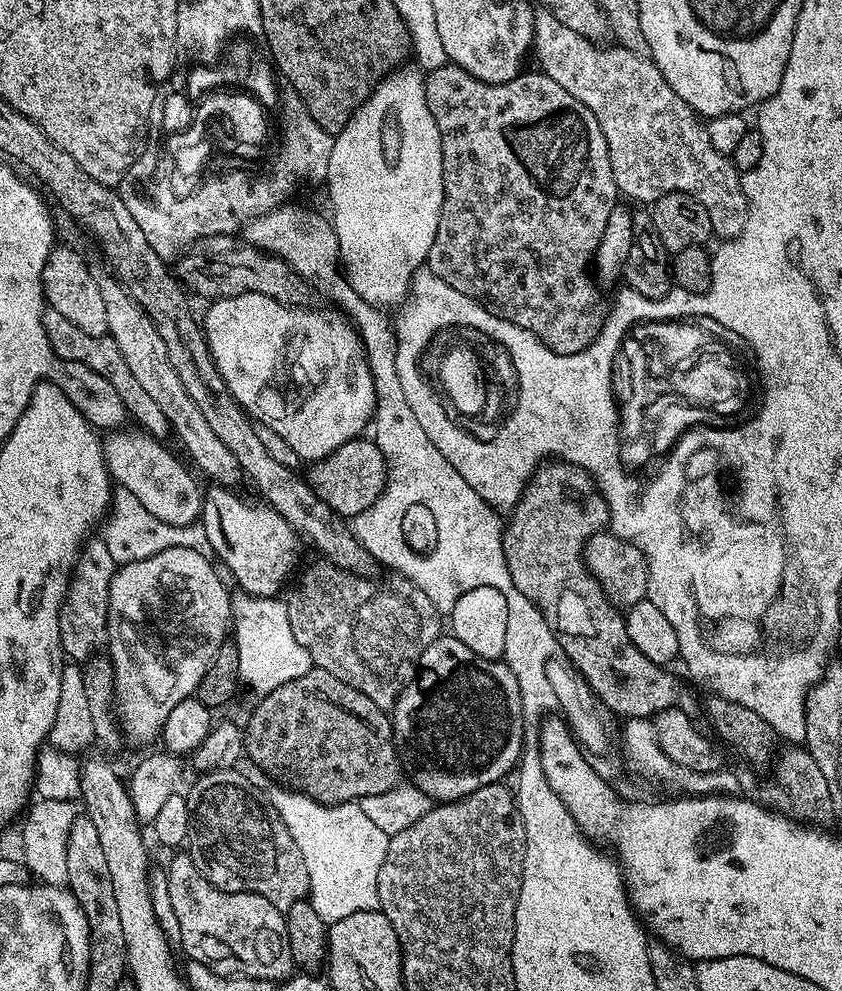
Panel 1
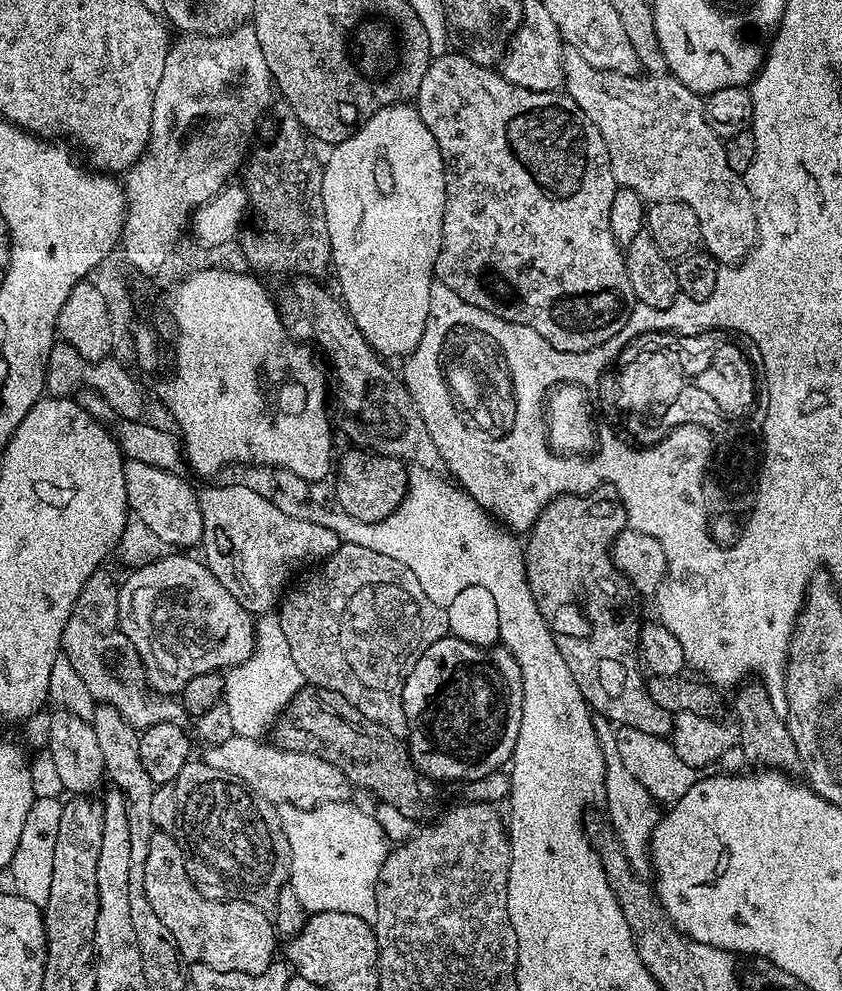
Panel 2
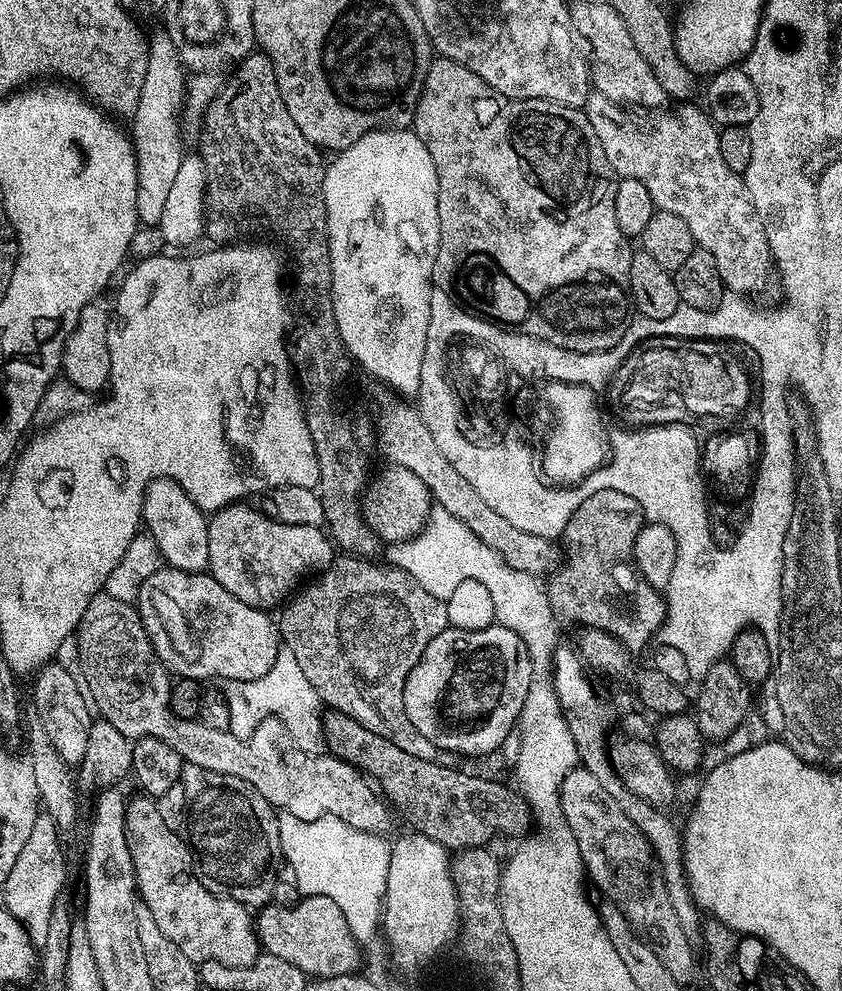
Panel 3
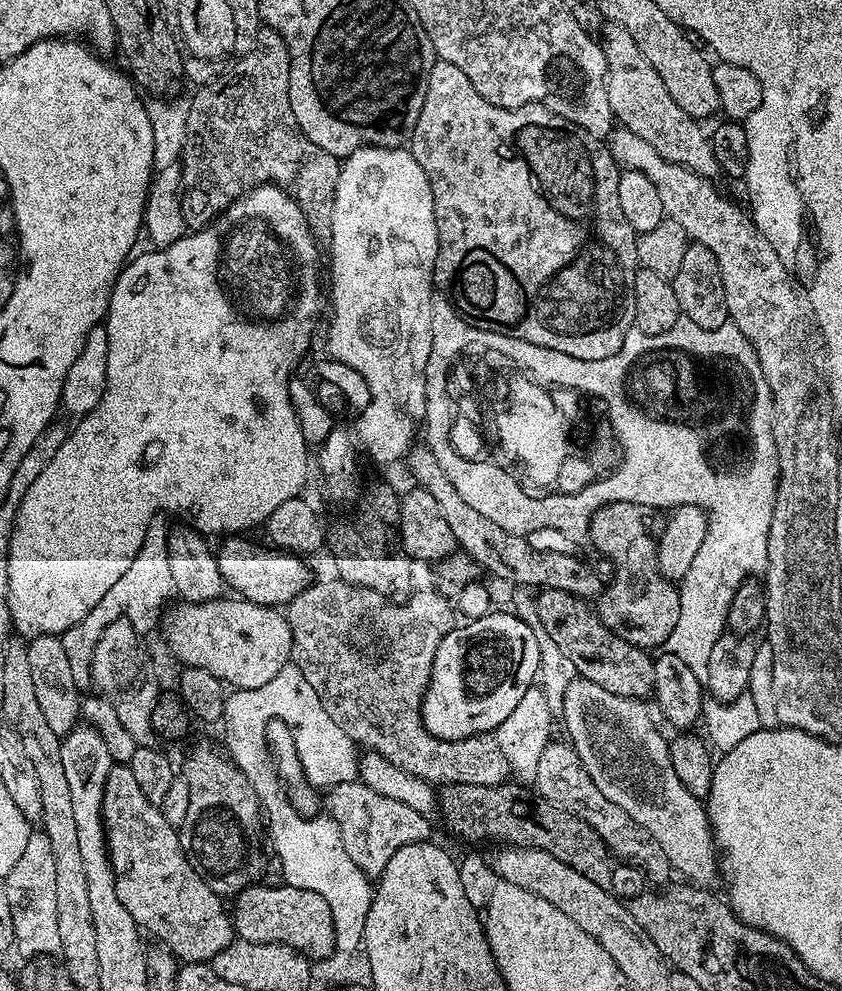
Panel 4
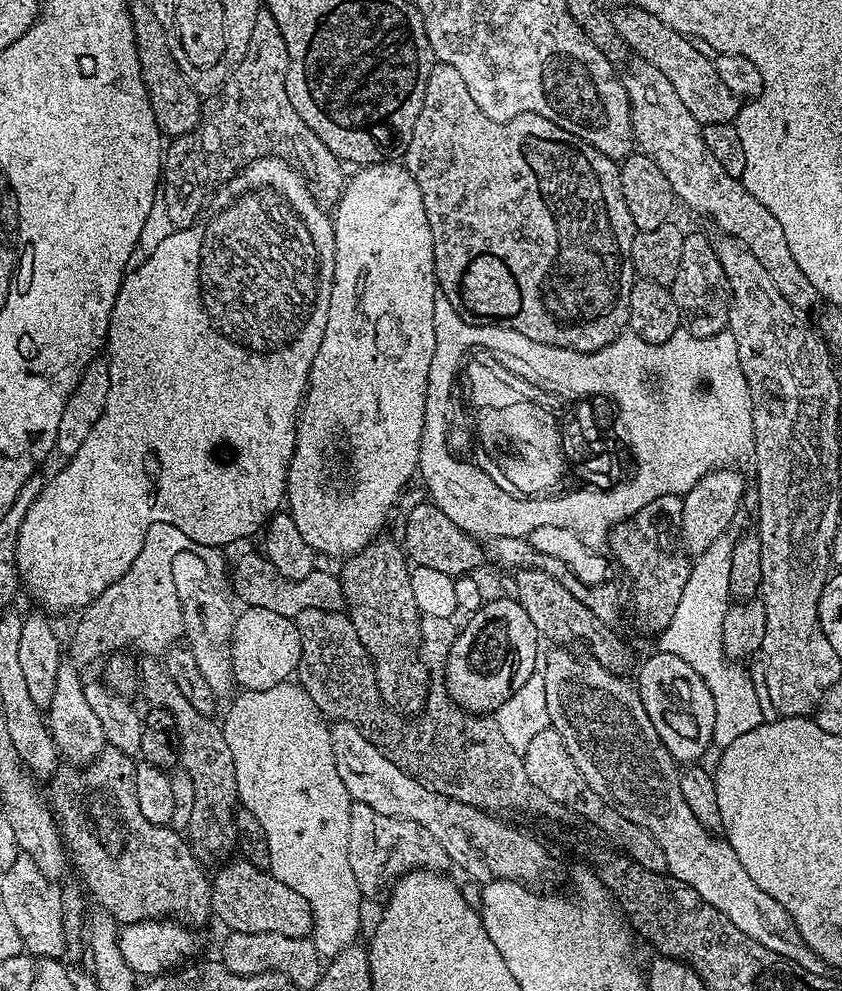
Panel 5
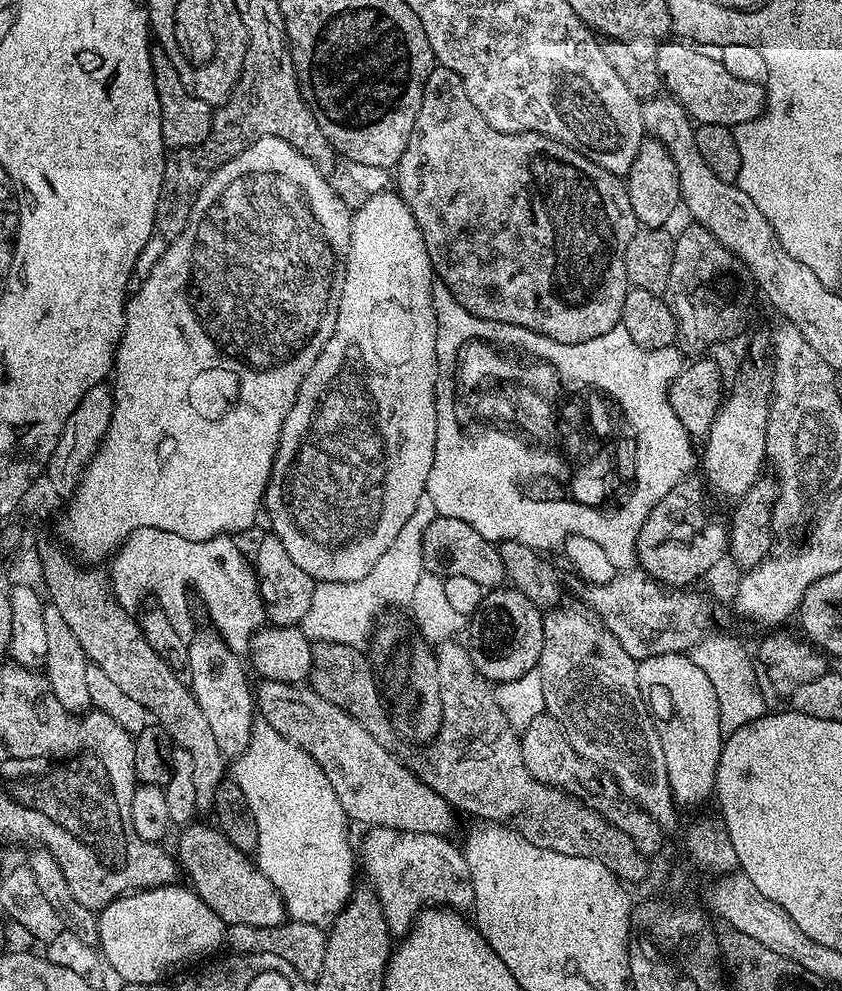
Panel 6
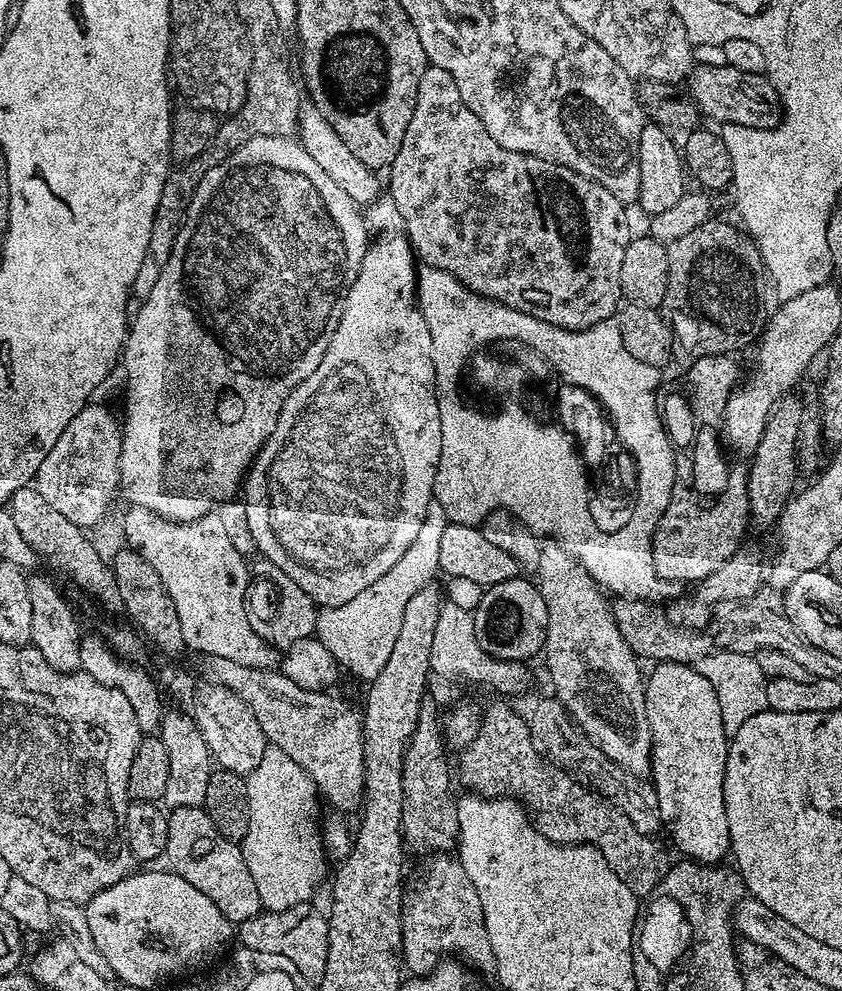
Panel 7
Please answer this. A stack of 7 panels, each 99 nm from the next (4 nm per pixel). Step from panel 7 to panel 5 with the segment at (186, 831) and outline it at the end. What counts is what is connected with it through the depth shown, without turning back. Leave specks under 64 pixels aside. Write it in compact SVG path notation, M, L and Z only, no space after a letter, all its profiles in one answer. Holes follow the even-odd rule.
M244 858L225 863L211 877L212 912L225 924L225 929L246 934L286 934L290 938L307 937L312 930L312 908L286 882L278 882L271 871L252 866Z

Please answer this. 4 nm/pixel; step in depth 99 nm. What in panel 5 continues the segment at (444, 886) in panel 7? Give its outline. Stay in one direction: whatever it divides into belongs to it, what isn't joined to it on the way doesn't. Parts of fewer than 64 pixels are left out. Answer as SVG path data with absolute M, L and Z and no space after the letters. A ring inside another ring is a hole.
M353 803L352 832L348 836L348 857L354 870L357 886L365 901L387 901L396 888L400 877L417 870L444 870L450 861L446 850L438 843L438 838L430 830L418 826L418 822L390 818L370 810L370 806Z

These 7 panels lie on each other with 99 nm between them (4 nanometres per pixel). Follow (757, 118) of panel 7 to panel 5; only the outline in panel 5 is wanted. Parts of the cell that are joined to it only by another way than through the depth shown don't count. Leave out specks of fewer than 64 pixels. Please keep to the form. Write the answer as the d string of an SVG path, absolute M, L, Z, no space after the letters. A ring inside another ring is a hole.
M639 6L615 9L612 12L612 21L618 34L622 34L629 49L639 59L654 66L654 70L662 70L662 74L666 74L670 86L674 86L678 98L682 98L686 110L690 110L690 114L694 114L694 118L700 125L731 124L735 121L742 107L740 97L735 96L722 83L722 78L718 78L715 63L711 59L707 60L696 49L699 47L689 37L666 26L666 22L662 22L662 18L650 14L645 8Z

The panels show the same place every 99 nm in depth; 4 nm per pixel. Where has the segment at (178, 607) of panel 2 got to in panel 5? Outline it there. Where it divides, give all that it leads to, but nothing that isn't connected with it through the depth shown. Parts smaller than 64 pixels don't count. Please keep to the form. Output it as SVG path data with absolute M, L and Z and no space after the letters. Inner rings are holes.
M245 607L232 626L232 672L241 689L264 691L291 681L297 675L302 658L302 638L297 621L291 616L274 614L274 610Z

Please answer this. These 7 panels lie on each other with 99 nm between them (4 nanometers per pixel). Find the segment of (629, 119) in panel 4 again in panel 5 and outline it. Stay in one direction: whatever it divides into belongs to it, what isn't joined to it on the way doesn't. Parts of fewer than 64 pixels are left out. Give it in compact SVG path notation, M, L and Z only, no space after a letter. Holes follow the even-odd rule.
M641 59L629 63L626 71L628 73L623 73L622 79L628 101L632 104L632 139L639 151L645 152L650 158L654 158L654 162L658 162L658 170L666 174L666 182L670 182L673 197L679 203L681 200L686 207L709 216L721 228L719 231L723 235L731 236L733 240L748 248L750 254L758 258L762 266L766 266L770 278L774 278L774 286L782 290L782 298L786 298L793 308L805 310L804 308L810 307L815 300L818 300L818 293L806 269L798 266L798 262L794 262L794 254L790 254L790 246L786 246L786 234L782 234L778 218L774 218L774 214L770 214L770 210L766 210L766 206L762 206L762 202L758 202L754 194L745 190L743 183L737 177L726 174L726 170L722 170L721 164L715 160L714 154L706 150L702 125L696 121L694 114L690 114L690 110L686 110L686 105L682 102L682 98L678 98L674 86L670 86L666 74L662 74L662 70L654 70L654 66Z

